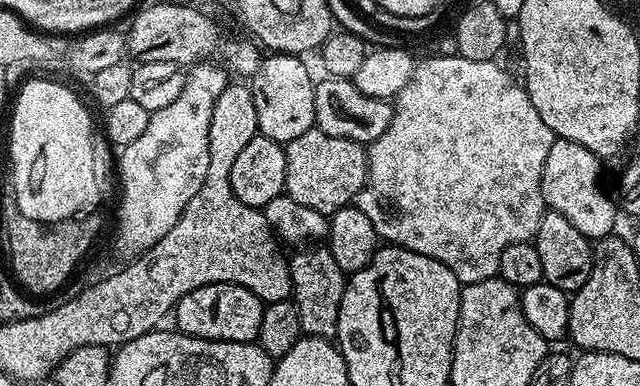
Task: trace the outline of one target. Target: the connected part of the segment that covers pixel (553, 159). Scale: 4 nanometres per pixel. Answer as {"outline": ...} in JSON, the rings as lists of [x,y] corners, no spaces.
{"outline":[[[557,140],[550,147],[550,155],[546,155],[546,163],[542,167],[540,190],[544,196],[544,204],[558,215],[566,215],[582,235],[589,239],[609,236],[616,225],[618,205],[611,196],[604,194],[600,186],[601,158],[596,157],[586,147],[578,143]]]}

